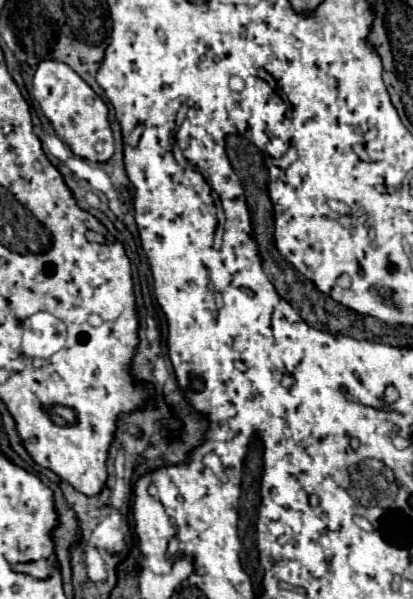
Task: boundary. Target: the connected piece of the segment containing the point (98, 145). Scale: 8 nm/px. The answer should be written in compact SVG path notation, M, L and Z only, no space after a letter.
M42 61L32 79L32 95L40 103L40 109L52 123L56 135L72 149L74 155L92 163L104 163L112 157L114 139L108 121L108 107L66 63Z

